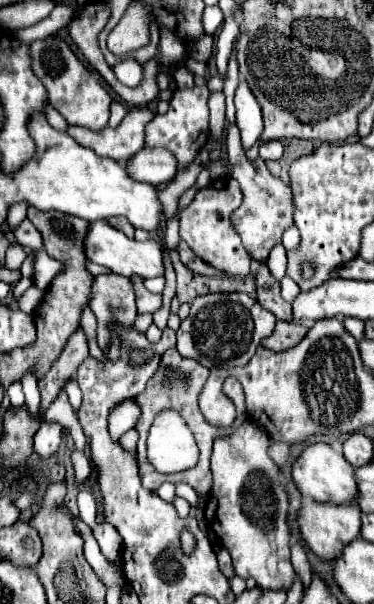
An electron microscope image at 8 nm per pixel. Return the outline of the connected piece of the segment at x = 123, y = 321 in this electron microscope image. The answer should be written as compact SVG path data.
M98 274L92 280L90 292L90 308L98 318L98 346L106 352L110 340L108 322L118 322L120 326L130 326L136 318L134 290L130 286L130 278L122 278L118 274Z

